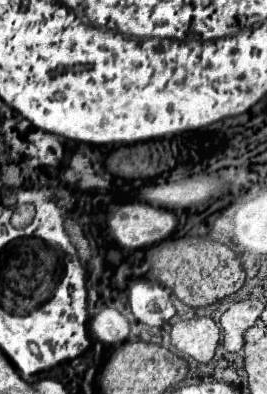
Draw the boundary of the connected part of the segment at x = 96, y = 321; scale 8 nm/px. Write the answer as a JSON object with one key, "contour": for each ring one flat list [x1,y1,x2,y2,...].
{"contour":[[114,308,100,310,88,324,90,334,104,344,122,344,128,338,128,320]]}

